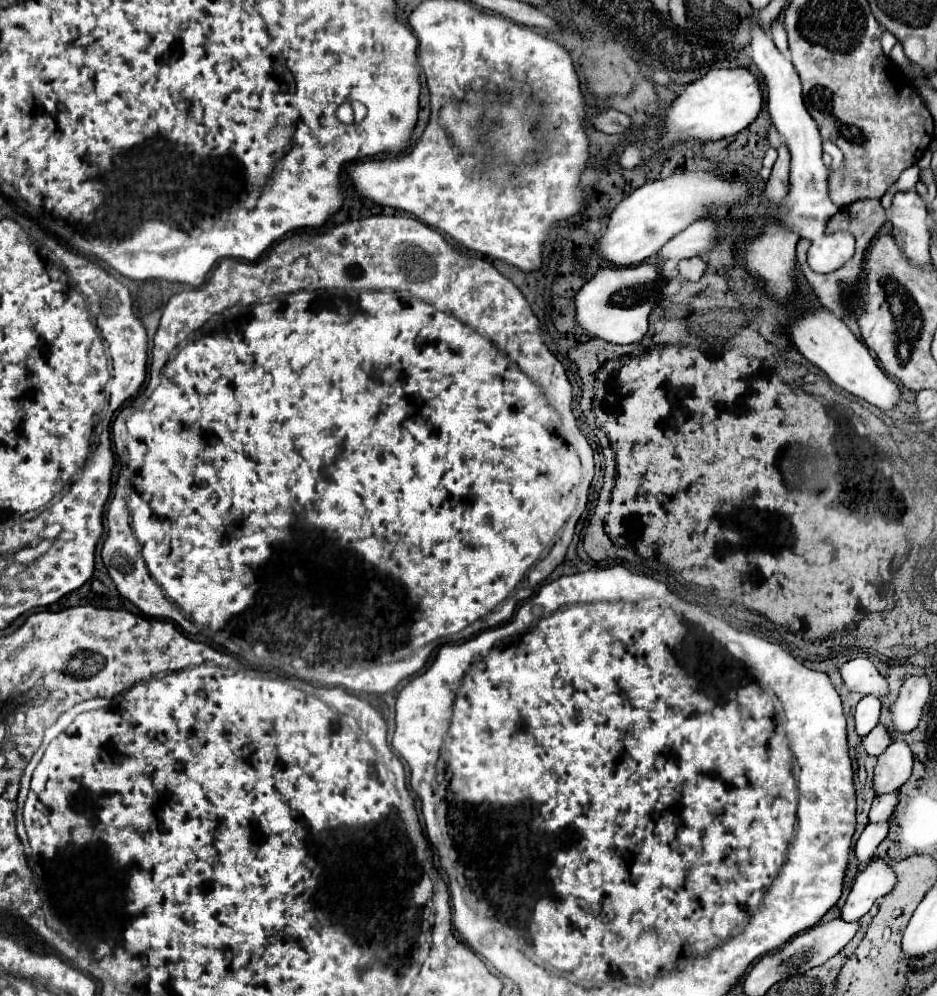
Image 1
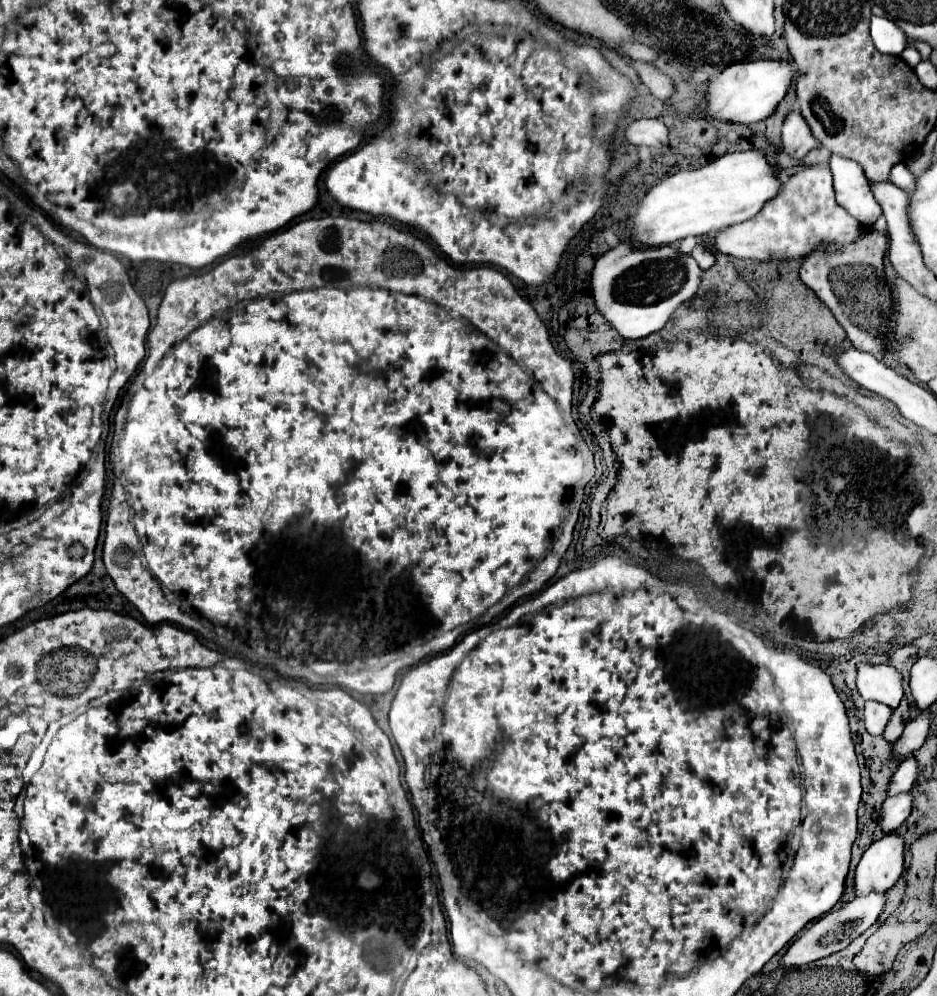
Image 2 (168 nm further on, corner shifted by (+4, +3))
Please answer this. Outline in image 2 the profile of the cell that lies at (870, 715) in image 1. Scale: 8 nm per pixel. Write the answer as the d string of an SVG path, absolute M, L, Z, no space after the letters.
M866 702L864 706L864 726L870 734L874 736L880 736L886 728L886 724L890 722L890 716L892 716L892 708L890 706L884 706L884 704L878 704L878 702Z

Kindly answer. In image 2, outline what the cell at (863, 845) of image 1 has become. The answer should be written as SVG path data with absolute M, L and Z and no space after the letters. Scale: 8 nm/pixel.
M904 792L892 798L886 798L882 806L882 820L878 822L884 832L894 832L908 816L912 810L912 792Z

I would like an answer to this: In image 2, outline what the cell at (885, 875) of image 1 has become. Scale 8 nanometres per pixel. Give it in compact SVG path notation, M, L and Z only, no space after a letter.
M896 832L886 834L882 840L874 842L864 852L864 856L862 856L862 860L856 868L856 896L868 894L870 890L878 890L878 892L890 890L904 870L904 852L906 852L906 844L904 844L902 836L896 834Z

